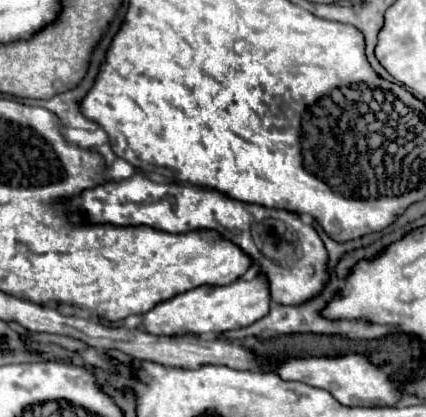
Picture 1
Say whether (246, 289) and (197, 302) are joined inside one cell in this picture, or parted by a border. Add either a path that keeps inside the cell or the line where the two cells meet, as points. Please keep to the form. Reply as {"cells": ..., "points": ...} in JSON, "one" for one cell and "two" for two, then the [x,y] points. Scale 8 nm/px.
{"cells":"one","points":[[215,312]]}

